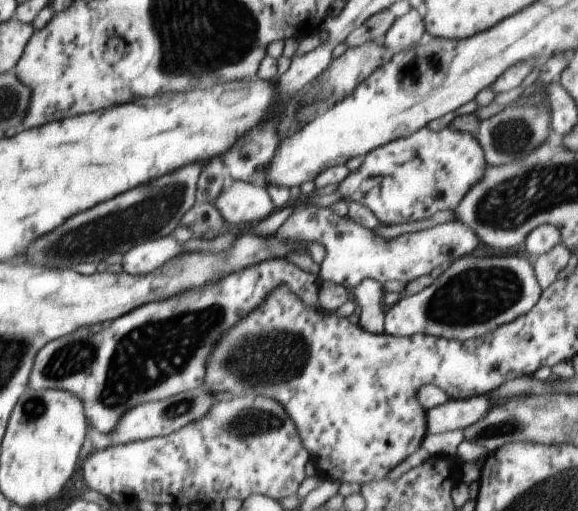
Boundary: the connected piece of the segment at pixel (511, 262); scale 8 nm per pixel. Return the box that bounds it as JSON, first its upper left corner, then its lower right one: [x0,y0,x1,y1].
[385,255,543,340]

